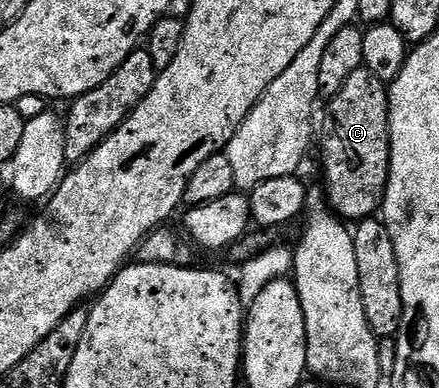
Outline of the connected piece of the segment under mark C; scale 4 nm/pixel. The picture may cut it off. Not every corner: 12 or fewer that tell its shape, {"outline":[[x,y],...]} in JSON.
{"outline":[[362,68],[328,106],[324,193],[345,220],[389,183],[389,86]]}

